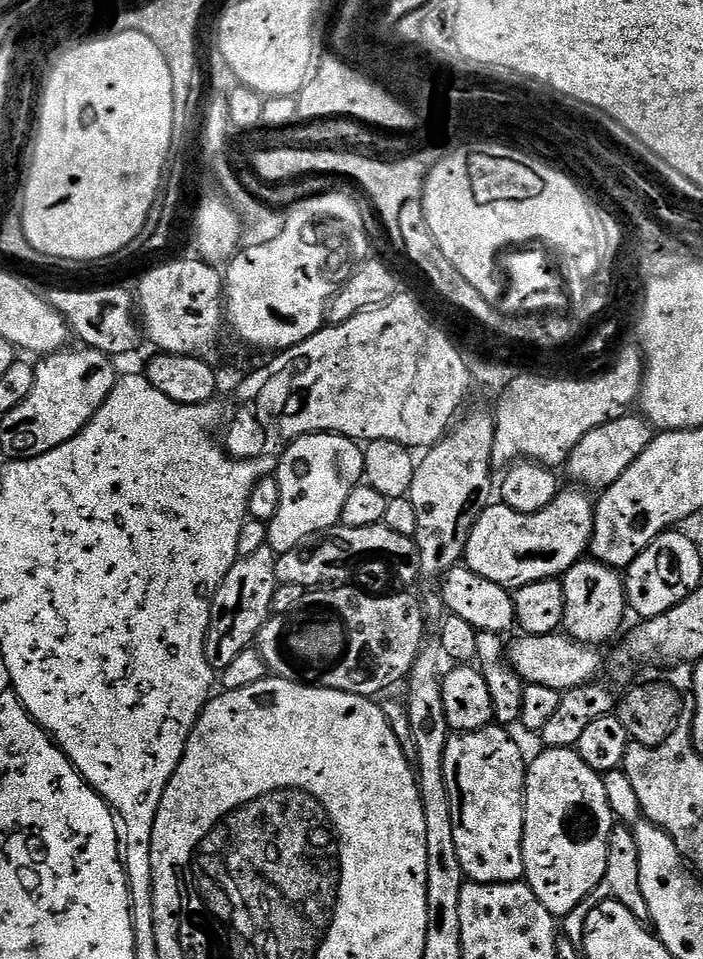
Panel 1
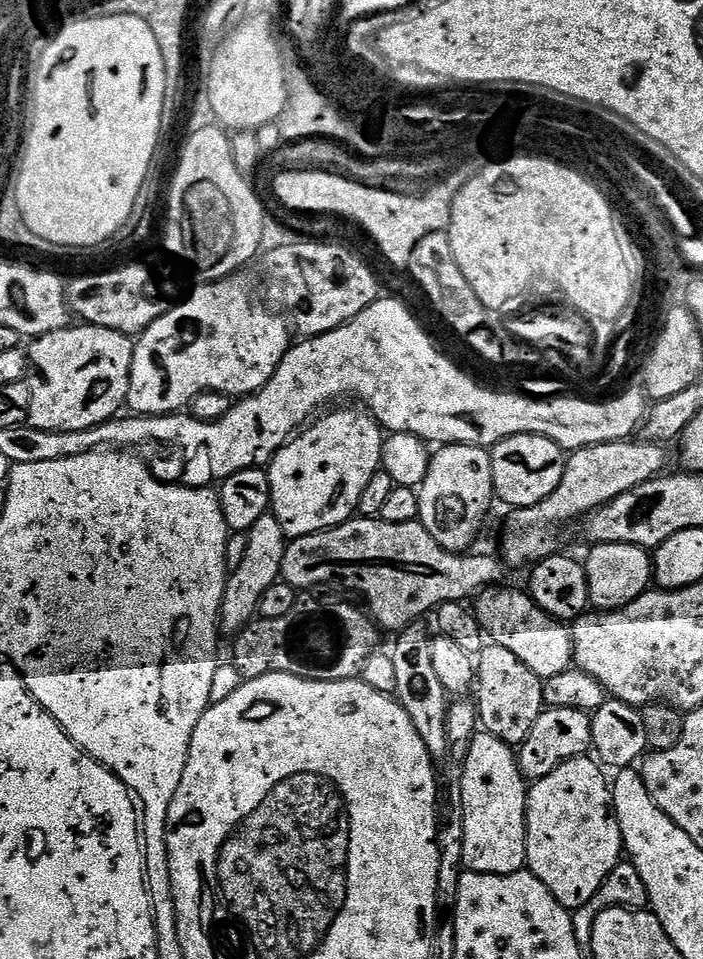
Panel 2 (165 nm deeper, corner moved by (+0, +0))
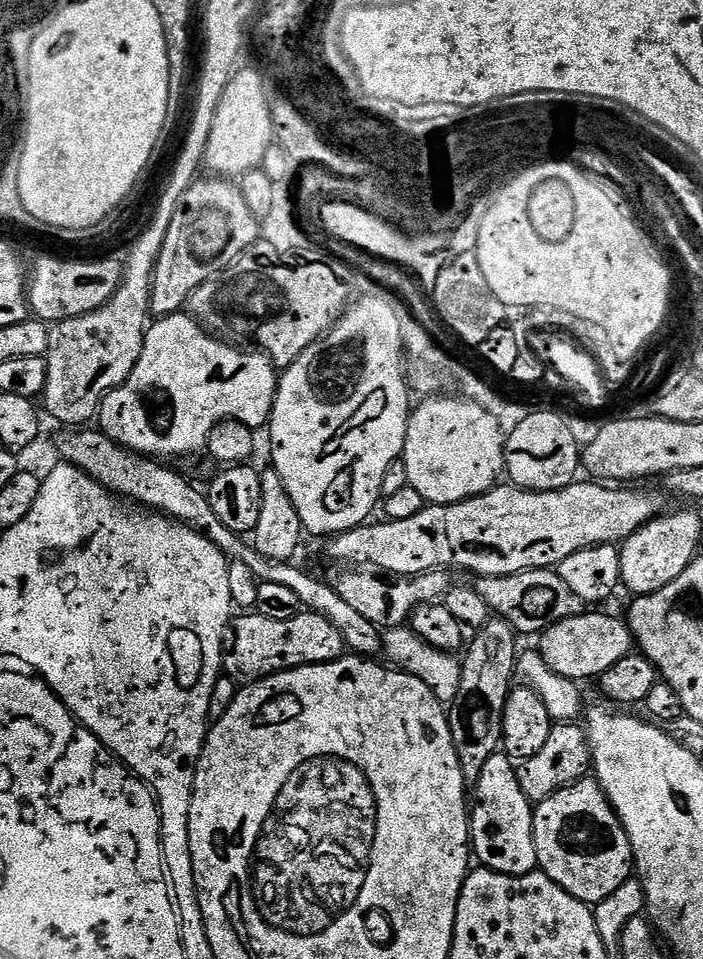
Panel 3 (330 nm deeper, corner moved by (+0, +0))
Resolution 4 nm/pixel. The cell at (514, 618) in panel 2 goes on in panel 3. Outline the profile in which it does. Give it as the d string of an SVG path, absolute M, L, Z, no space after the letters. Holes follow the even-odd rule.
M585 610L574 618L566 618L545 632L539 633L538 651L540 657L562 678L577 682L595 681L604 672L622 662L634 648L632 632L623 619L615 620L612 616L600 612L604 610Z

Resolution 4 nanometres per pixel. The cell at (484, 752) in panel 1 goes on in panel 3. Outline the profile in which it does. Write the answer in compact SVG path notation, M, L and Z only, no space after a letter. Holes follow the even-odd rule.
M496 751L482 766L481 772L474 779L474 786L476 786L476 796L474 792L474 803L470 808L470 848L475 859L477 856L483 867L507 876L525 876L537 871L534 826L532 825L534 805L526 798L526 794L522 794L522 786L518 786L516 764L513 759L505 755L503 751Z

